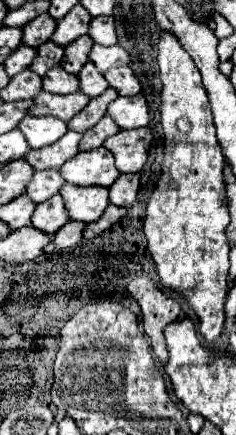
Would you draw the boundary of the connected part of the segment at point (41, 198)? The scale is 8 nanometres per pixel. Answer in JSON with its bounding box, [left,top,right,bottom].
[26,170,64,204]

